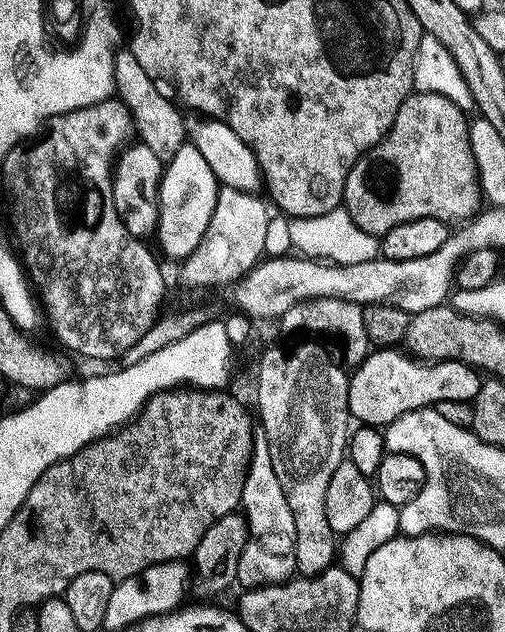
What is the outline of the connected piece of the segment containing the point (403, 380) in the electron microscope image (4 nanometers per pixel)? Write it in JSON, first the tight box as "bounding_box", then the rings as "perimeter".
{"bounding_box":[349,350,483,430],"perimeter":[[[373,350],[362,365],[352,373],[349,382],[349,415],[358,425],[384,430],[394,424],[403,414],[420,408],[436,408],[443,402],[472,404],[483,383],[482,373],[459,362],[430,364],[418,362],[401,350]]]}

